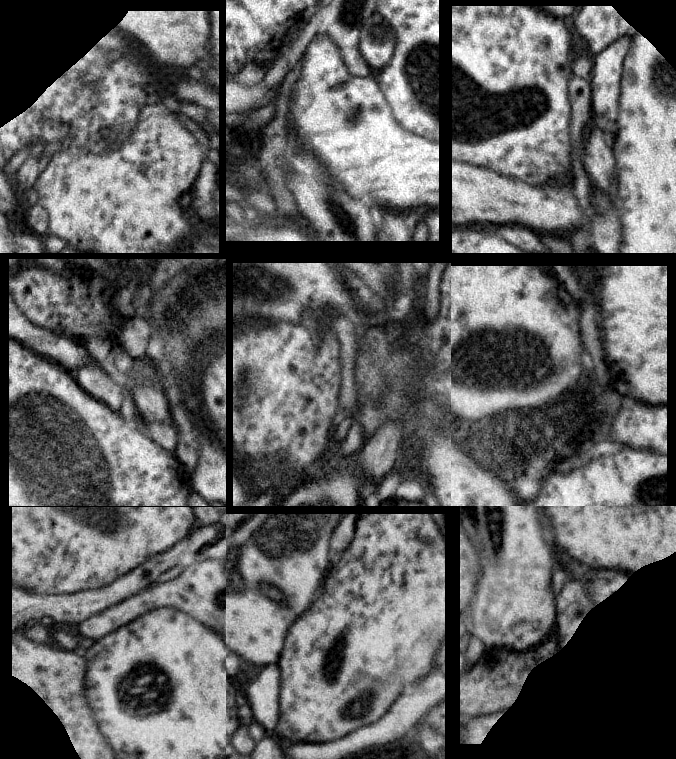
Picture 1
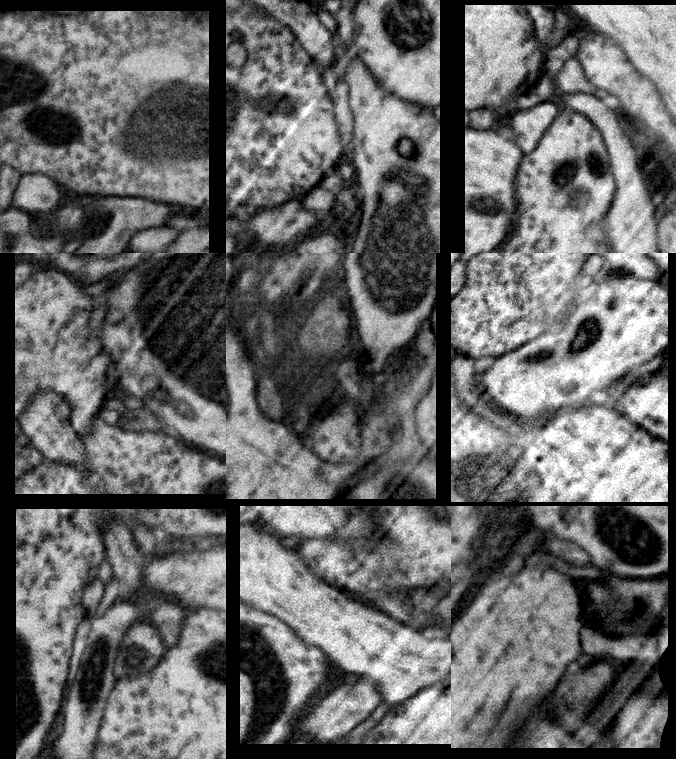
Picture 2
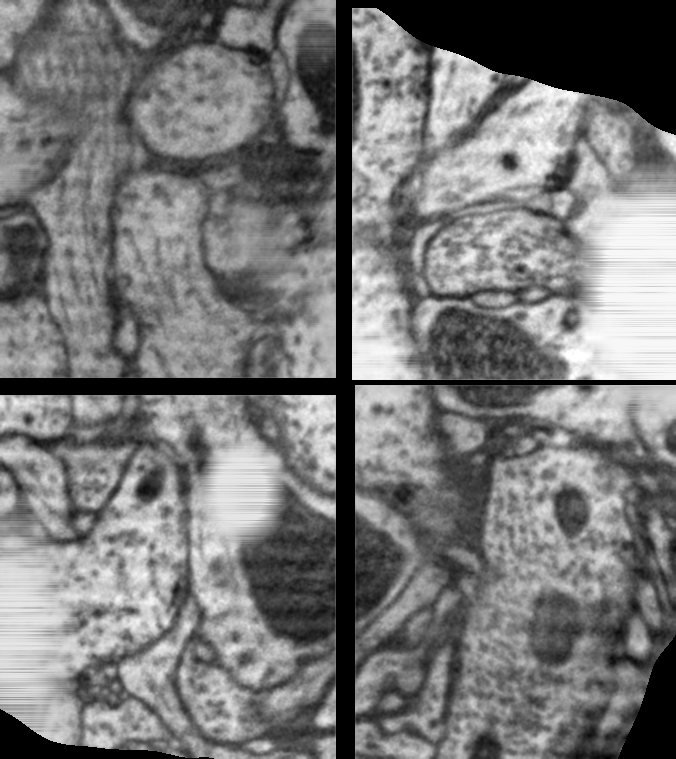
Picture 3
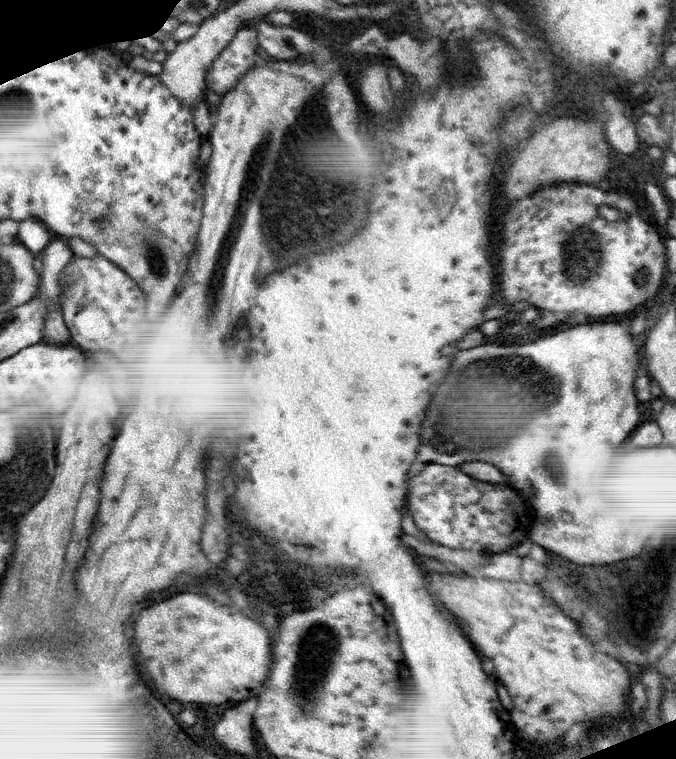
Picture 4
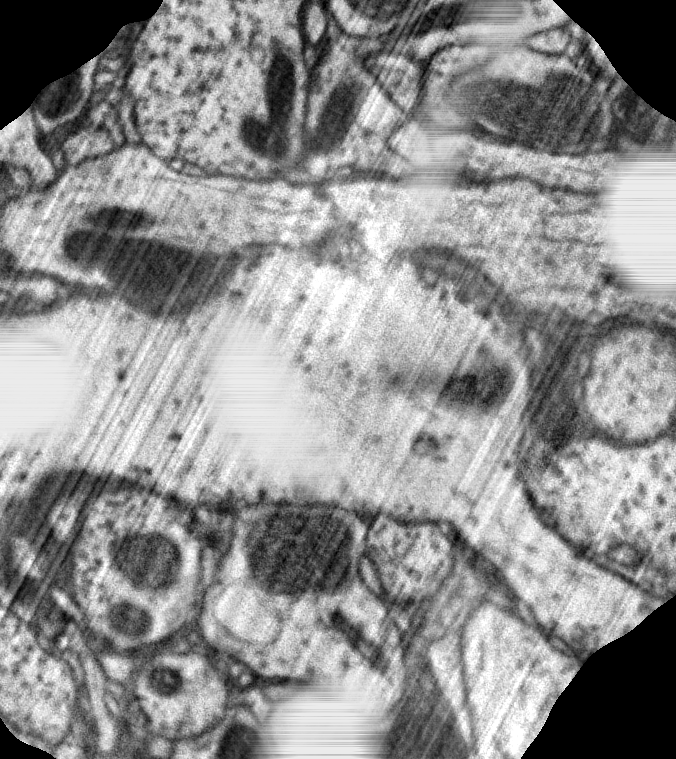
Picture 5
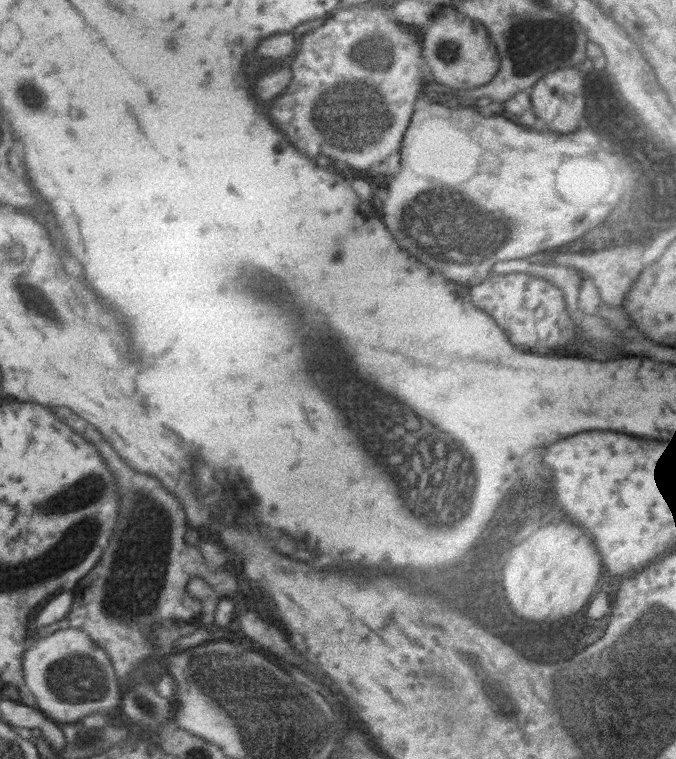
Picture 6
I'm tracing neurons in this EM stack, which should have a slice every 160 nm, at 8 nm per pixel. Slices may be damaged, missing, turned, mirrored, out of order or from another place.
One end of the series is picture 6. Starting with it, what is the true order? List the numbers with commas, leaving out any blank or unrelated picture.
6, 5, 4, 3, 2, 1

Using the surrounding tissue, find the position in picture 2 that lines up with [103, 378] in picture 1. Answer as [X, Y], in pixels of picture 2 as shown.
[149, 218]

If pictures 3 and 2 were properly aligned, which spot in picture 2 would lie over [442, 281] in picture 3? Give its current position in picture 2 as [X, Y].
[457, 324]

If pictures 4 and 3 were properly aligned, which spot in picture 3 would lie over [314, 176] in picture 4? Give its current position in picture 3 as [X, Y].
[305, 594]

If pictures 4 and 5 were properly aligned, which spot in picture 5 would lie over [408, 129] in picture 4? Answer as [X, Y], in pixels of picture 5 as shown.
[78, 350]

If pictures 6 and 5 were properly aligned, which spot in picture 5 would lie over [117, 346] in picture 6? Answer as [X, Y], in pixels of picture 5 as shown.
[160, 243]

